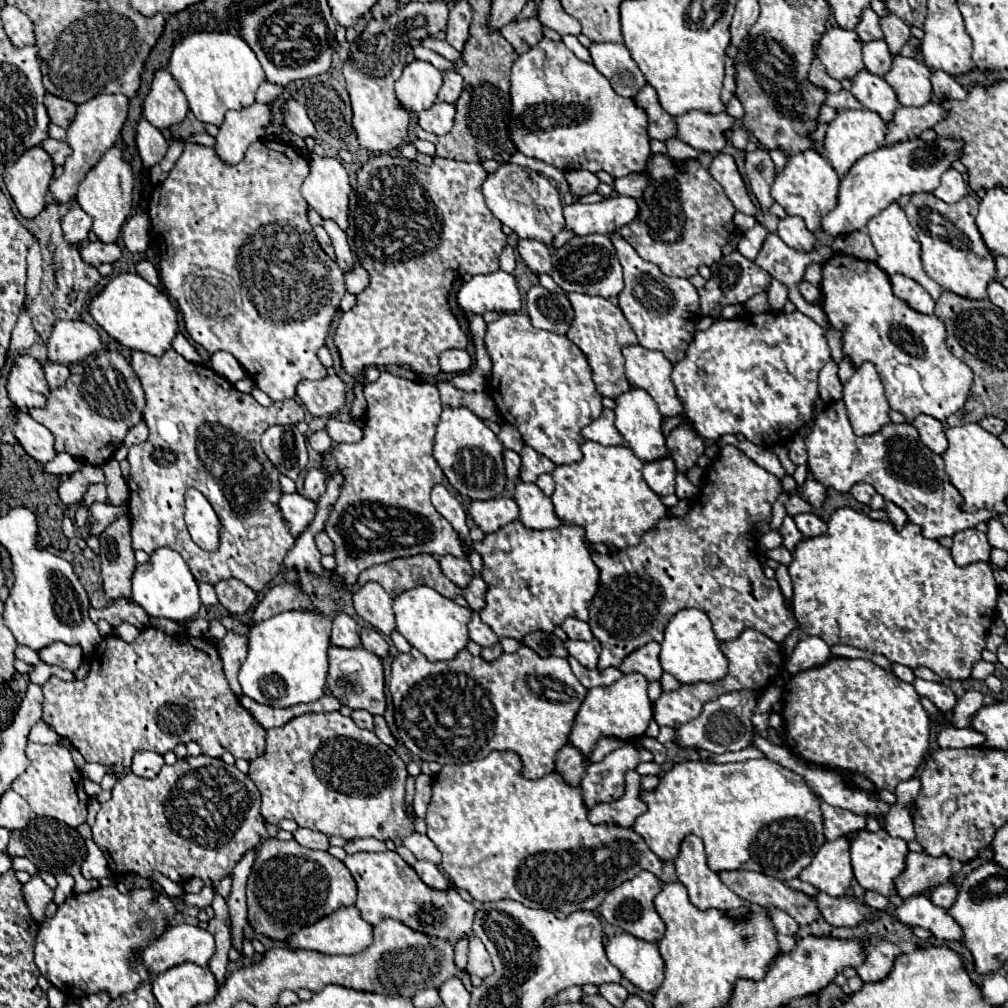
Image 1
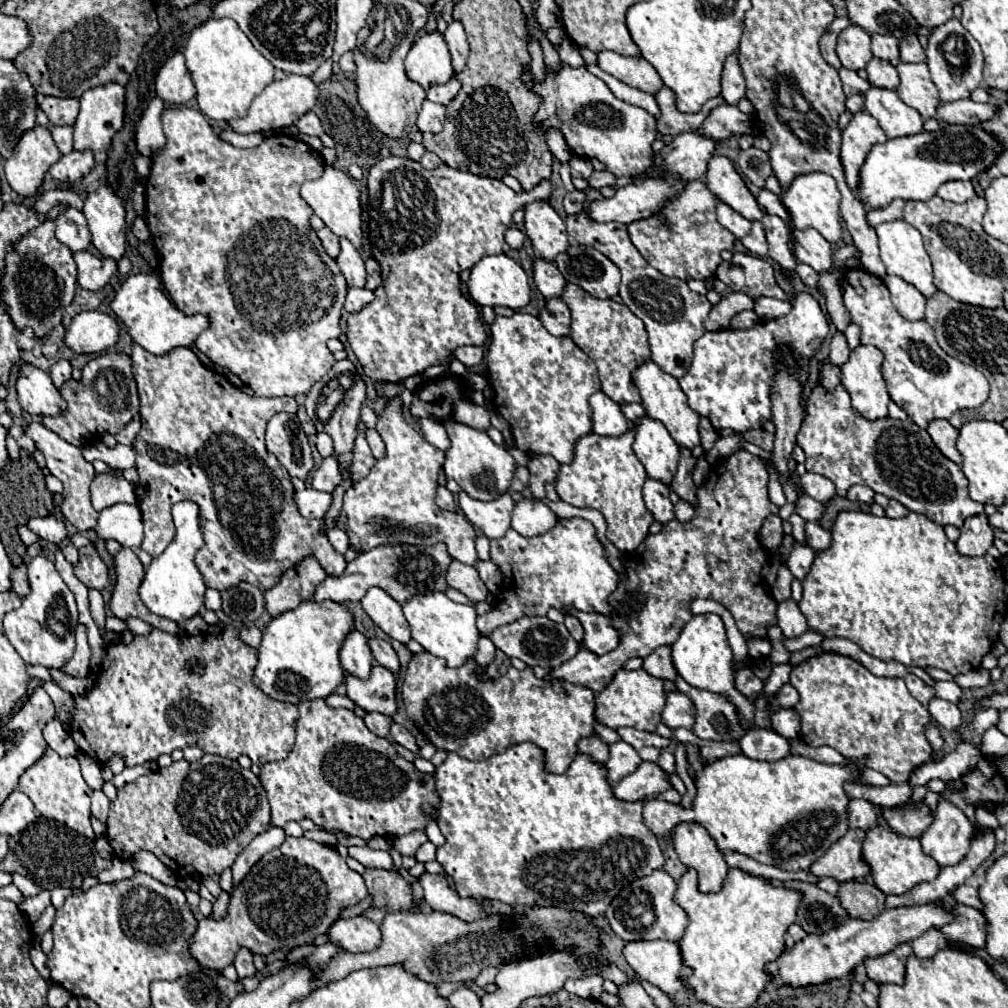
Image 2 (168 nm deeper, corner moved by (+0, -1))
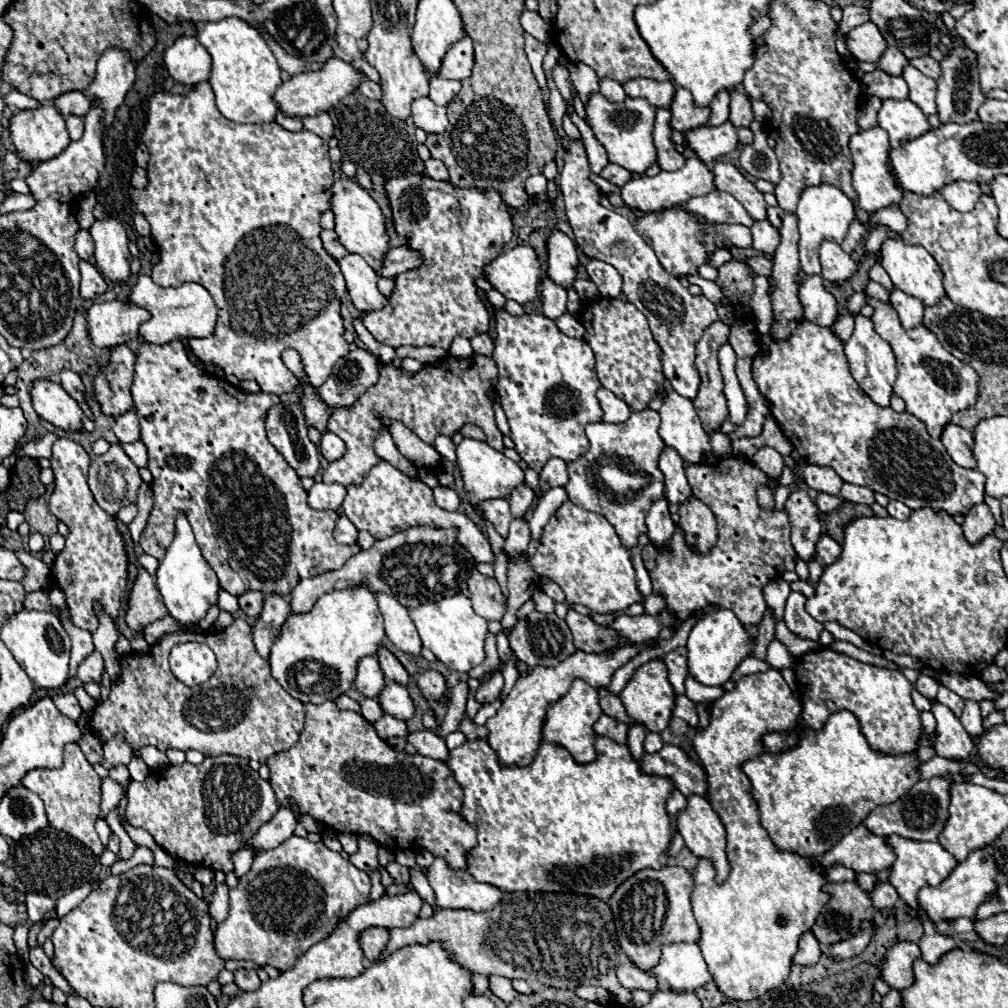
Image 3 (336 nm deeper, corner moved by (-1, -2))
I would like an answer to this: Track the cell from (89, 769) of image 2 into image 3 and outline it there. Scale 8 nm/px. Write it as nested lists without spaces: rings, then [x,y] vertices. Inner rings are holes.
[[[112,779],[102,781],[102,807],[104,807],[102,817],[106,817],[108,811],[118,805],[120,795],[122,795],[122,791],[120,791],[120,785],[116,781],[112,781]]]

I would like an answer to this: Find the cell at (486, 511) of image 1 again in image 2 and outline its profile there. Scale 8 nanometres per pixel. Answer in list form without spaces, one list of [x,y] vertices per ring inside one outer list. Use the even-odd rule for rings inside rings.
[[[459,492],[459,508],[467,516],[467,520],[487,538],[501,538],[509,530],[513,506],[515,502],[511,494],[503,494],[491,502],[481,502],[473,500],[465,492]]]

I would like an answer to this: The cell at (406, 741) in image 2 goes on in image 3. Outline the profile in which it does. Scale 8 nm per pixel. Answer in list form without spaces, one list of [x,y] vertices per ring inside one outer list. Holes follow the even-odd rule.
[[[414,731],[414,733],[408,733],[406,737],[408,743],[412,743],[416,747],[416,751],[424,757],[430,757],[430,759],[438,759],[438,761],[444,761],[448,757],[448,749],[446,749],[446,743],[444,739],[440,739],[436,733],[432,731]]]

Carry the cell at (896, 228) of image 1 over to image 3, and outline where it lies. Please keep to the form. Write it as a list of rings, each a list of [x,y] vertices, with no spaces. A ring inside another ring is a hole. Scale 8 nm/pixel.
[[[888,237],[882,243],[882,267],[886,269],[886,273],[890,275],[892,283],[902,289],[904,293],[918,297],[924,305],[934,305],[942,295],[944,295],[944,287],[942,287],[942,271],[938,267],[938,263],[934,261],[934,257],[920,245],[908,245],[902,241],[902,237]]]

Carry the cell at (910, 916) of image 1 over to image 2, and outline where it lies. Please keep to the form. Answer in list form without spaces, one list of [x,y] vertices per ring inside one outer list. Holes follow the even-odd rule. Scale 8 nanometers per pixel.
[[[959,906],[959,914],[955,914],[955,922],[951,922],[951,926],[943,926],[941,930],[947,940],[959,940],[973,948],[985,948],[987,928],[989,922],[981,910]]]

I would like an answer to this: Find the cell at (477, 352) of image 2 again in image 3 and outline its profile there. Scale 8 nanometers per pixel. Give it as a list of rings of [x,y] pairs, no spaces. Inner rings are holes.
[[[488,333],[472,337],[470,345],[472,345],[472,349],[474,349],[476,355],[492,355],[492,351],[494,351],[494,343],[492,343],[492,339],[490,339]]]

